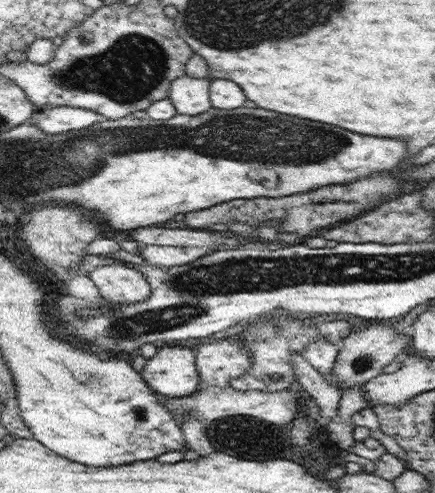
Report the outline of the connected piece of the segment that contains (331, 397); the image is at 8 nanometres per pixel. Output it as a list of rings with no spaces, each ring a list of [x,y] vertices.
[[[301,352],[290,355],[292,369],[295,373],[295,385],[301,386],[311,395],[311,399],[320,408],[321,421],[334,420],[338,413],[342,391],[330,382],[303,356]]]

